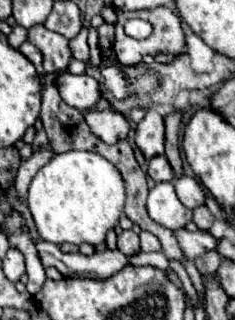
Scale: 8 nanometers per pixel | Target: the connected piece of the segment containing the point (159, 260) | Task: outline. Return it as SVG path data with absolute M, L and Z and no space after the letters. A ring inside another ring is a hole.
M144 253L144 255L140 255L140 259L136 259L136 265L154 265L154 267L158 267L158 269L164 269L164 271L168 273L168 277L170 277L176 285L180 285L178 275L170 269L168 259L166 259L162 253Z

